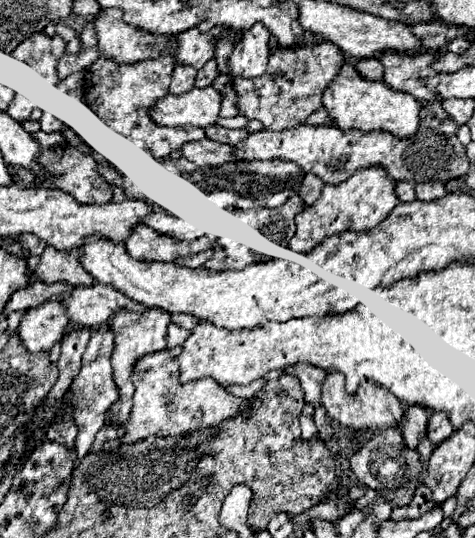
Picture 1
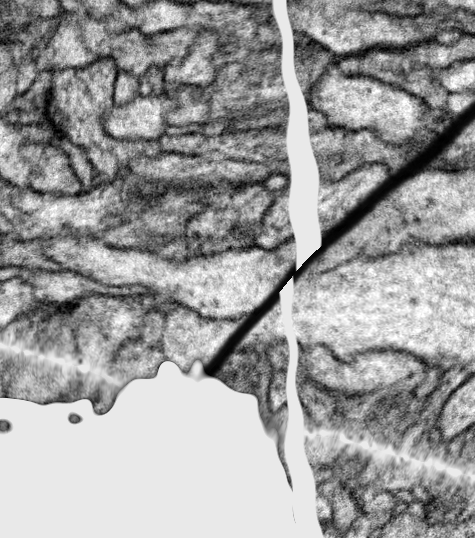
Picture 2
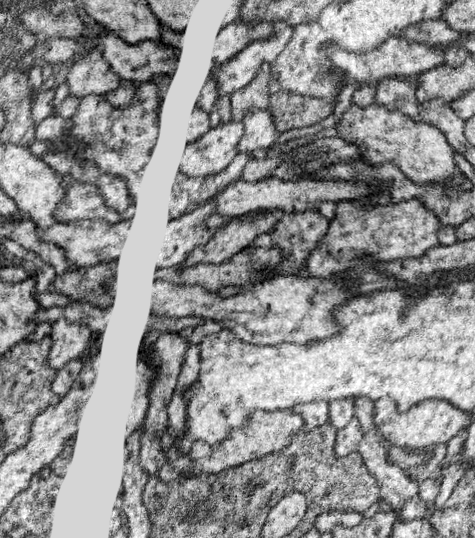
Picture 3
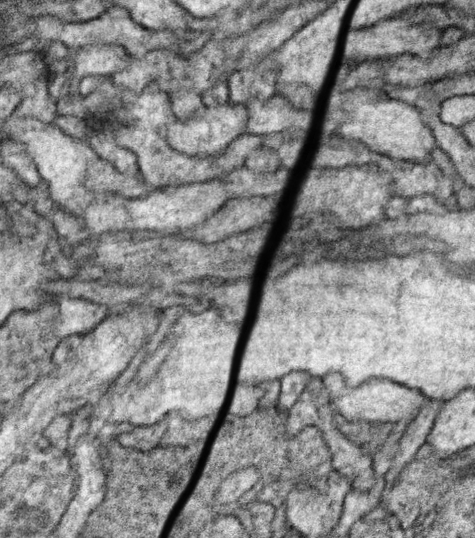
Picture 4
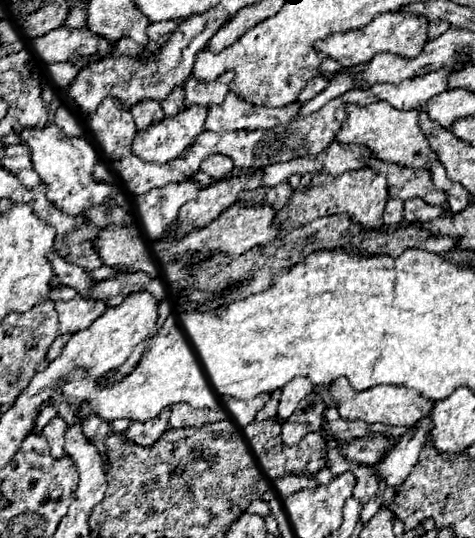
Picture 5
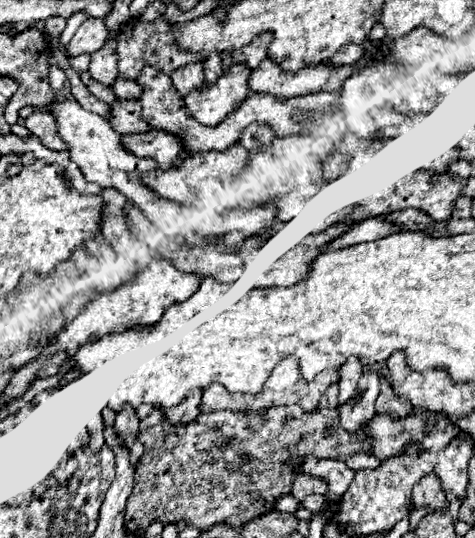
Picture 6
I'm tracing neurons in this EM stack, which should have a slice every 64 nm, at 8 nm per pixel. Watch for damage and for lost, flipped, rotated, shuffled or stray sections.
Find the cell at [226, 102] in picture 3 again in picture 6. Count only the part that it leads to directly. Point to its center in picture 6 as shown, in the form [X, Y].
[213, 69]

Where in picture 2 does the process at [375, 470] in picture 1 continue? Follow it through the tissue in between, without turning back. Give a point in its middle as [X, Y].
[391, 412]

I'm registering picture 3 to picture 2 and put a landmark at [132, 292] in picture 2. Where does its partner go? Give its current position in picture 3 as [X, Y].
[185, 325]

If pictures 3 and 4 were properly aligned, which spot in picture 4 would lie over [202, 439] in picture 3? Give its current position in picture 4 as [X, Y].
[172, 412]

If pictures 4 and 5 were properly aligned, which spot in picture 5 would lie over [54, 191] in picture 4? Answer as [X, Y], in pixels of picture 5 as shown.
[51, 191]

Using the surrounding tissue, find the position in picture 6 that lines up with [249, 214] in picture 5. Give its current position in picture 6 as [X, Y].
[291, 179]

